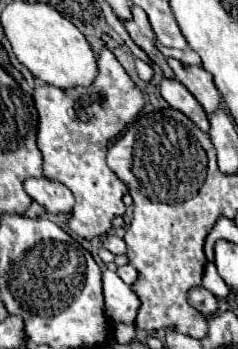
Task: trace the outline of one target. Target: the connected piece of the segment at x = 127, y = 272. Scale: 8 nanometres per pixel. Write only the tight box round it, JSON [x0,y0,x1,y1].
[117,264,139,284]

